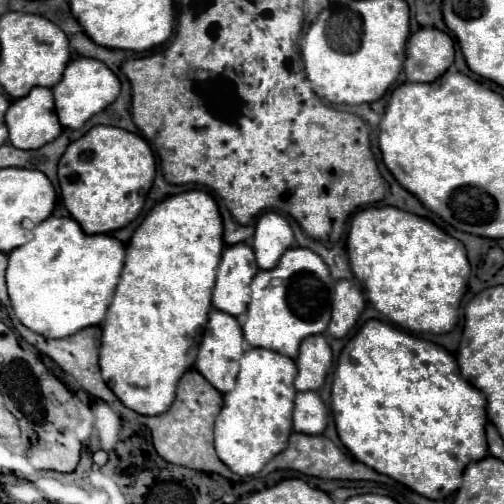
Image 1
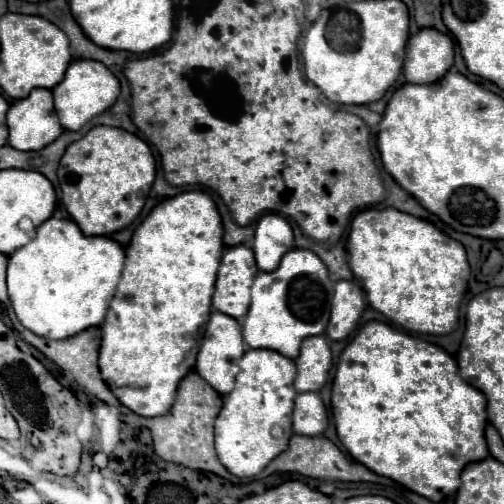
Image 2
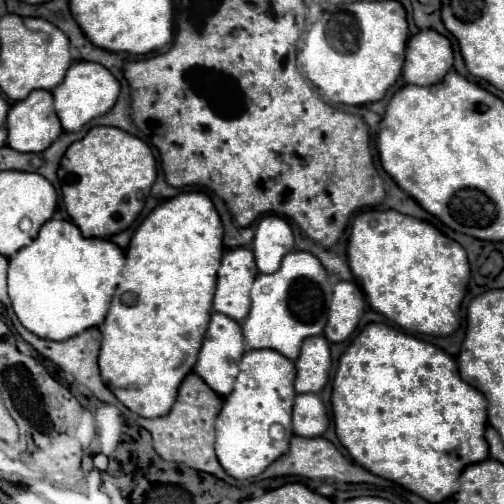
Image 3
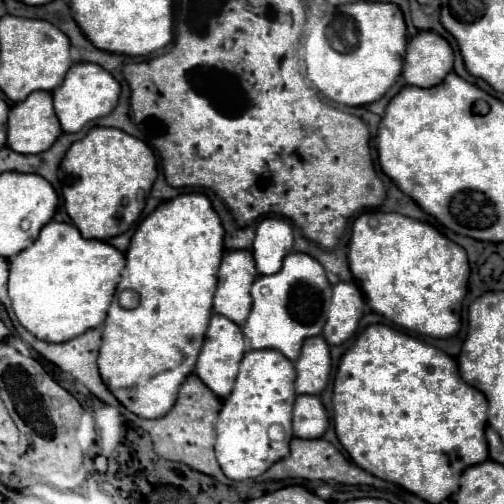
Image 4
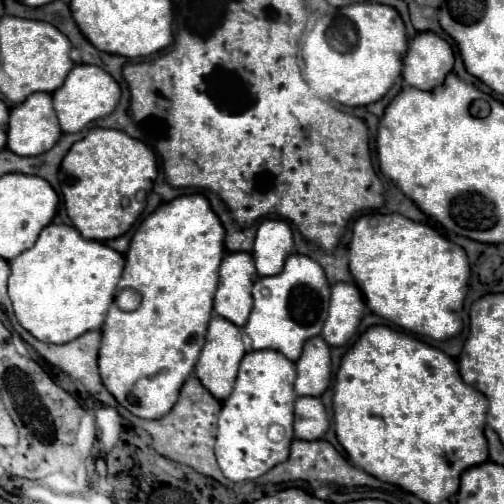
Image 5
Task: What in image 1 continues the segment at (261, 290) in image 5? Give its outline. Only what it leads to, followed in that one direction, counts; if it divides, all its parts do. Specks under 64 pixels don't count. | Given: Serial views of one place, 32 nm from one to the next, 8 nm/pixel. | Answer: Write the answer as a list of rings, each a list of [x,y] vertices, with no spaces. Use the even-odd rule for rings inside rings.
[[[300,246],[288,248],[272,270],[258,270],[258,274],[252,280],[252,300],[250,300],[246,316],[242,320],[244,322],[242,330],[244,330],[246,342],[254,348],[268,348],[268,350],[280,352],[288,358],[296,358],[300,342],[306,336],[322,334],[328,328],[330,310],[332,310],[332,300],[330,300],[332,288],[334,288],[334,280],[330,276],[330,270],[318,254],[314,254],[308,248],[300,248]]]

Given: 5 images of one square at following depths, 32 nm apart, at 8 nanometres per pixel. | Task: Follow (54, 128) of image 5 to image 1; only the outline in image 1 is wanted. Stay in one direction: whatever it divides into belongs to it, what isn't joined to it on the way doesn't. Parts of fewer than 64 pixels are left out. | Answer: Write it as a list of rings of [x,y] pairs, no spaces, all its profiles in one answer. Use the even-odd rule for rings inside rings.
[[[36,86],[28,96],[11,102],[6,112],[10,144],[20,150],[36,150],[60,136],[62,124],[52,104],[52,90]]]

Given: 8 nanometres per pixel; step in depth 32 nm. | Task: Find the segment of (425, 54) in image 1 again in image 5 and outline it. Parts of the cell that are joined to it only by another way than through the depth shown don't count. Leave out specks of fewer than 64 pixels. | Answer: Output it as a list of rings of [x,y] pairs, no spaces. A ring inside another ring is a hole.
[[[420,32],[408,44],[406,82],[420,90],[440,86],[454,66],[454,52],[450,44],[434,32]]]

